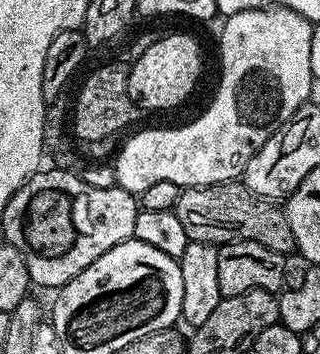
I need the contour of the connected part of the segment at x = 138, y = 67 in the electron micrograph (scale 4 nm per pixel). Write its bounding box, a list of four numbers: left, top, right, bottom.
[128,32,202,112]

